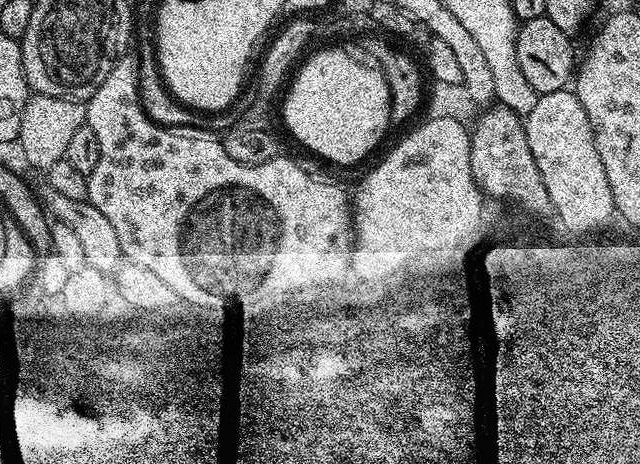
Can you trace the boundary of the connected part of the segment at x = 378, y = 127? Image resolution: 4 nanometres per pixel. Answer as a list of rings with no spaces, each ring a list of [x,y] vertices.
[[[324,48],[306,60],[295,69],[286,88],[284,124],[289,134],[302,147],[309,148],[314,155],[332,164],[356,164],[366,159],[379,146],[384,131],[390,128],[390,90],[386,86],[386,78],[379,68],[355,60],[340,48]]]

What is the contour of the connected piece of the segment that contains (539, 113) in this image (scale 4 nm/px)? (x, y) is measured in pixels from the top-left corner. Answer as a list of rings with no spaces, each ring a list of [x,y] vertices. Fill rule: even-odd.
[[[563,88],[557,92],[541,92],[538,103],[530,114],[523,117],[526,139],[534,161],[541,171],[542,180],[546,184],[547,193],[552,203],[554,216],[564,223],[568,232],[577,232],[577,237],[584,238],[587,232],[596,232],[611,222],[616,212],[616,203],[610,190],[610,182],[606,178],[606,166],[602,166],[602,158],[598,154],[598,146],[594,138],[594,130],[590,126],[590,118],[586,118],[586,110],[582,102],[578,102],[575,91]]]

